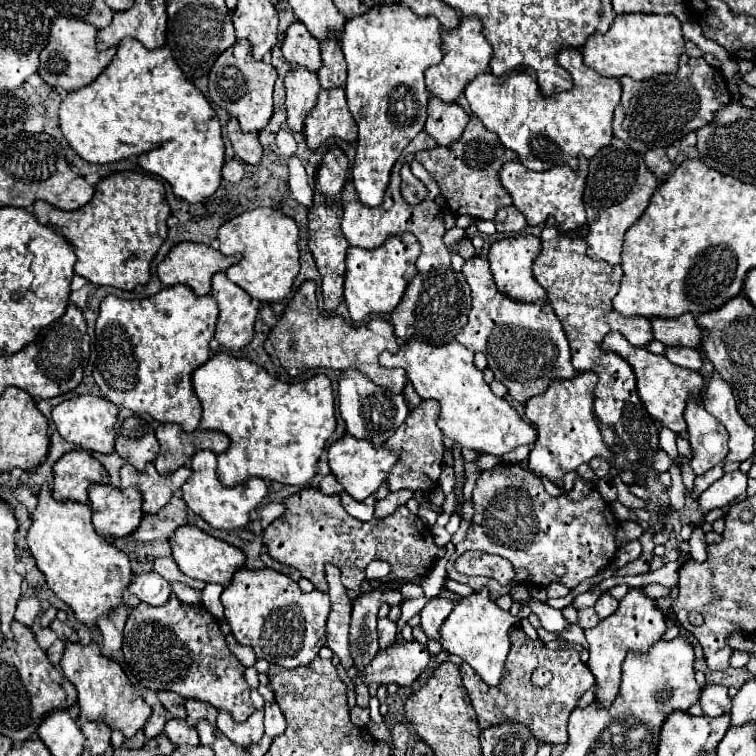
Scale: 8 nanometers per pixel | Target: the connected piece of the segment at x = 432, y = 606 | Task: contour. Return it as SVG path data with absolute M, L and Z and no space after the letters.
M431 599L423 611L419 613L421 615L421 627L425 631L425 635L433 641L439 641L439 629L445 621L445 617L449 617L451 609L455 607L455 601L451 599Z

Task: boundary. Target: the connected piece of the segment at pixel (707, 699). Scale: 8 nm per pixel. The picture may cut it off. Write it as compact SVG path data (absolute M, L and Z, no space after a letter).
M711 685L711 687L703 687L701 689L699 705L705 711L705 715L709 715L709 717L721 717L721 715L729 713L729 705L733 705L733 701L729 697L727 687Z

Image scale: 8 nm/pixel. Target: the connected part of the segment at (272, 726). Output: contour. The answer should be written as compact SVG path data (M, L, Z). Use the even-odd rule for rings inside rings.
M265 703L263 707L265 711L265 735L269 735L271 739L273 737L279 737L279 733L285 733L285 717L279 709L277 703Z

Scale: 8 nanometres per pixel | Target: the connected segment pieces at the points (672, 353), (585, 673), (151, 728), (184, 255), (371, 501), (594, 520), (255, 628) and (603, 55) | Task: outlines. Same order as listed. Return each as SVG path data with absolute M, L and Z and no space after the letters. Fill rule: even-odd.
M667 347L665 357L671 363L679 365L679 367L689 367L689 369L695 369L695 371L699 371L703 367L703 359L701 359L701 353L697 349L689 349L689 347Z
M521 627L511 629L511 651L507 655L503 681L497 687L485 685L467 663L461 665L461 677L481 729L507 719L515 719L519 723L525 723L543 743L567 743L569 715L581 695L585 695L595 685L593 673L579 659L579 653L575 649L549 649L541 641L531 641ZM537 667L545 667L553 673L553 679L547 687L535 687L531 683L531 671Z
M157 703L157 705L153 707L153 713L151 713L151 717L149 717L145 729L143 729L143 731L145 731L145 739L149 741L149 739L161 735L165 723L167 723L167 711L165 711L165 707L163 707L161 703Z
M179 243L159 263L157 275L163 285L187 285L193 293L209 295L211 279L219 271L227 271L231 265L241 261L241 255L223 255L209 245L201 243Z
M341 493L341 505L345 507L345 511L351 515L351 517L355 517L355 519L359 519L359 521L371 521L373 519L373 509L375 509L375 497L369 497L369 499L365 499L363 503L359 503L359 501L355 501L349 493Z
M501 463L479 475L473 491L473 507L475 515L471 527L465 541L457 545L455 555L459 557L469 549L501 555L513 563L517 571L515 581L529 587L547 587L555 581L575 589L579 583L611 565L619 549L619 525L609 505L603 501L597 487L583 479L577 479L569 493L551 497L533 471ZM553 565L563 565L565 575L557 577Z
M239 569L221 593L221 603L231 633L241 645L253 647L257 659L293 669L311 663L325 645L329 595L321 591L303 593L293 579L275 569Z
M617 15L611 29L605 35L593 35L583 45L583 61L587 67L595 69L603 77L615 77L621 79L625 75L643 81L659 73L675 73L677 61L685 51L685 39L681 33L681 23L673 15Z

